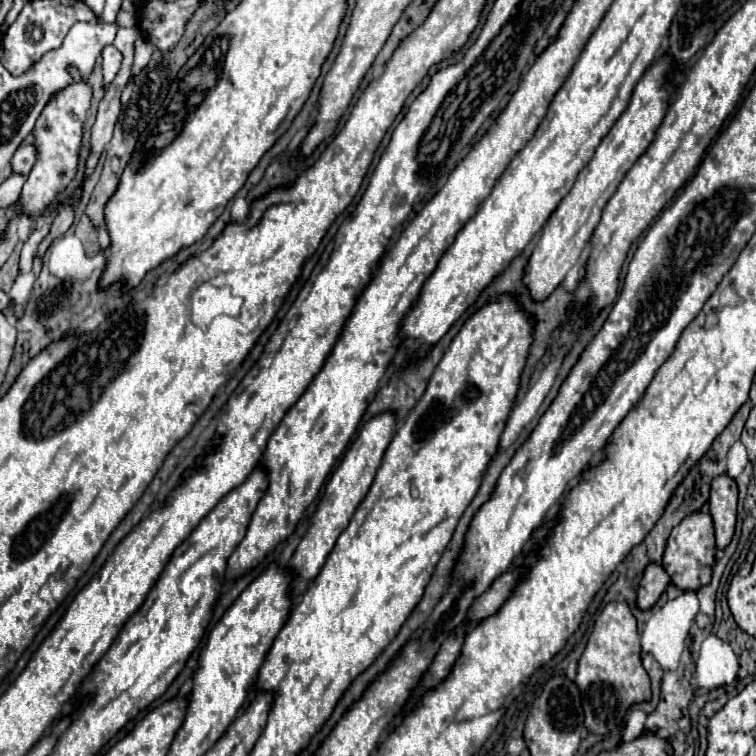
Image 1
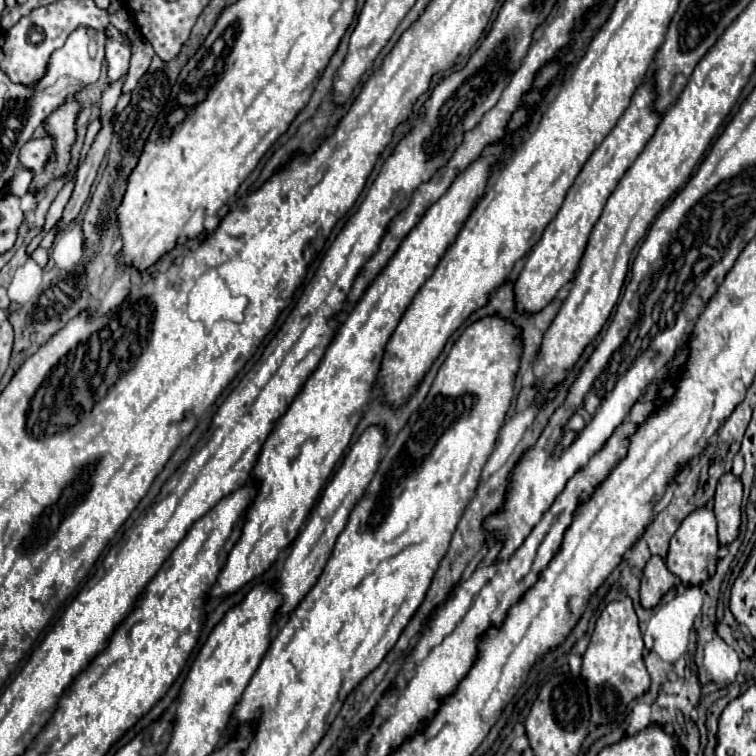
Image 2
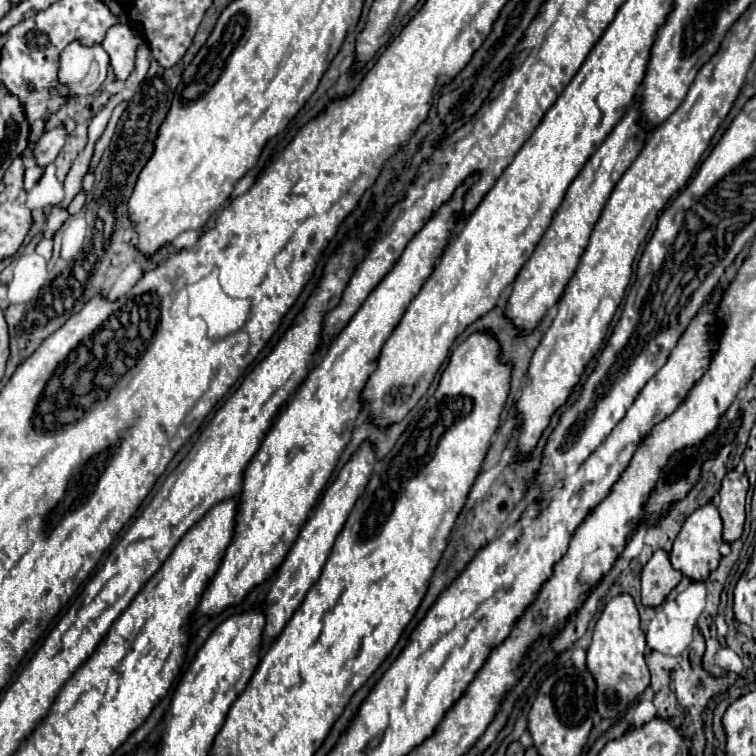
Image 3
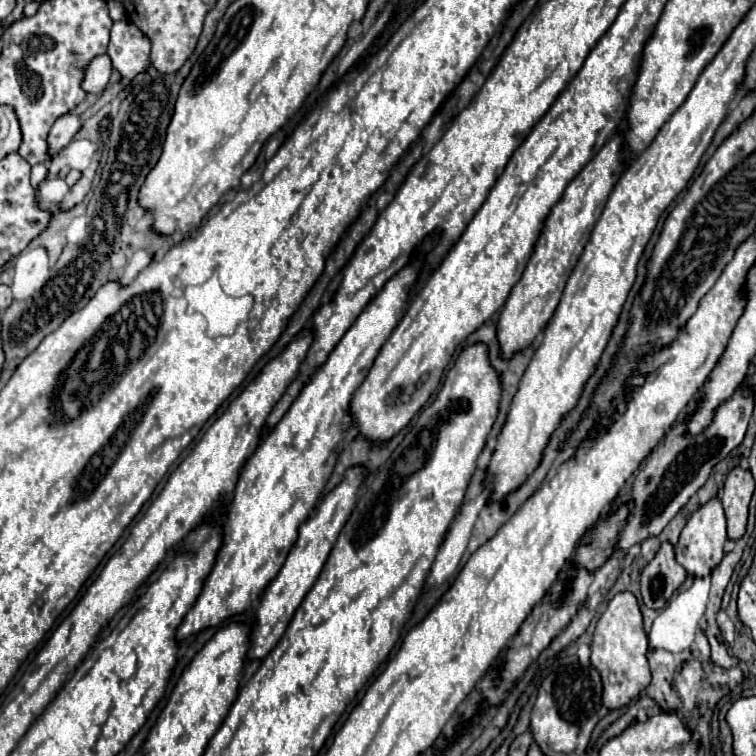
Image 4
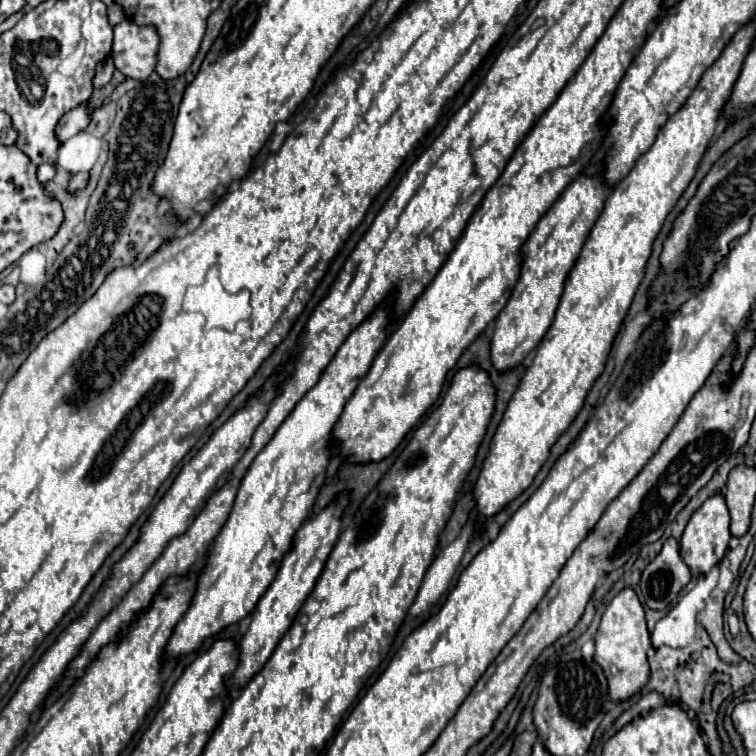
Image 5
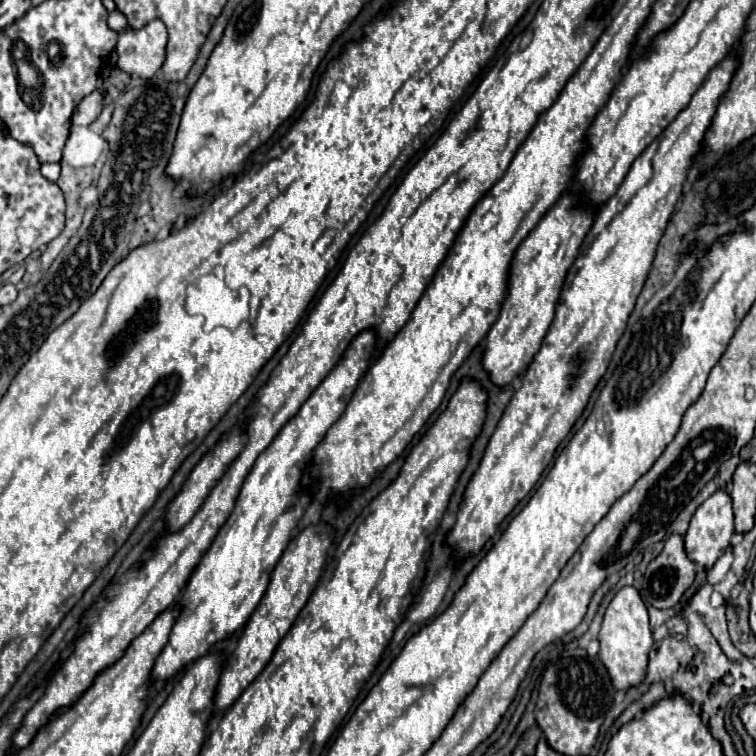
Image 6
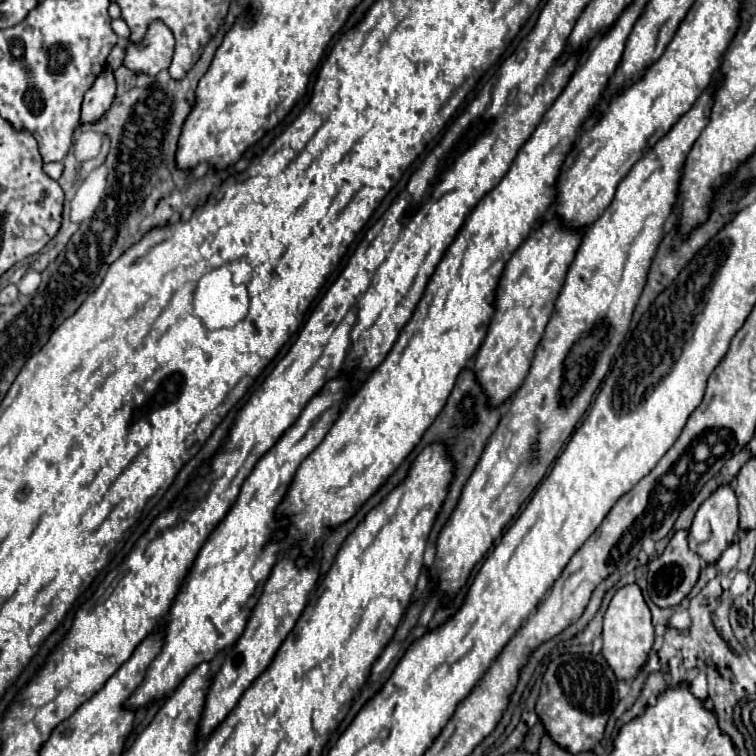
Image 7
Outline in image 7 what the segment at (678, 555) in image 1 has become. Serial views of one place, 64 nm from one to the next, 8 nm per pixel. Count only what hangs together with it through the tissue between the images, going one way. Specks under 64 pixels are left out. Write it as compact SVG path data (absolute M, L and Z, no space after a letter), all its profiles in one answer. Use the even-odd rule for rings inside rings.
M720 486L696 512L696 518L690 526L690 534L688 534L688 542L690 548L704 558L708 564L716 562L720 558L720 554L728 548L728 544L734 540L736 532L738 532L738 520L740 520L740 512L738 512L738 498L736 492L730 486Z

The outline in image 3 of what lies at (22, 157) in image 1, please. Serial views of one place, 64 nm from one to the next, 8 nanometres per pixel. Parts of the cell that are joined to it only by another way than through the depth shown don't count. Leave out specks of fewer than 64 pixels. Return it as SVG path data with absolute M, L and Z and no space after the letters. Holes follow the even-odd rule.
M60 124L60 126L56 126L54 130L46 132L46 134L40 138L40 142L38 142L36 150L34 150L34 160L36 160L36 164L44 168L44 166L48 166L50 162L54 162L56 156L58 156L58 152L60 152L62 146L66 144L68 134L70 134L70 130L68 130L68 126L64 126L64 124Z

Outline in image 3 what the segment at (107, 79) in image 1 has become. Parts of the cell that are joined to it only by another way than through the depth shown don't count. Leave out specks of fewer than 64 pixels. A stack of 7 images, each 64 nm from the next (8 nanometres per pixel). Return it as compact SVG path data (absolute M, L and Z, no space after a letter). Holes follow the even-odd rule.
M116 24L108 30L102 46L110 56L110 66L118 80L126 80L136 68L136 50L140 44L144 40L128 24Z

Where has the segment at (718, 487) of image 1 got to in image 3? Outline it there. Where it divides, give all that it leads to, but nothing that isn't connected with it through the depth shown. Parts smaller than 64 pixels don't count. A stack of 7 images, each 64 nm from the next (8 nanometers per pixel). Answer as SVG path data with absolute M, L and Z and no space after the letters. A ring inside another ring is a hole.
M730 470L726 478L722 480L720 488L720 516L724 522L724 540L734 542L742 536L744 520L746 520L746 494L748 494L750 482L746 474L740 474L738 470Z

